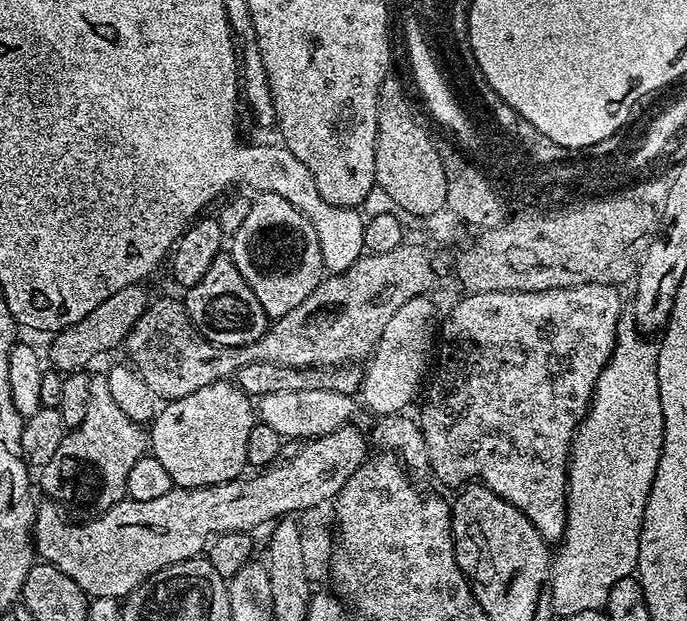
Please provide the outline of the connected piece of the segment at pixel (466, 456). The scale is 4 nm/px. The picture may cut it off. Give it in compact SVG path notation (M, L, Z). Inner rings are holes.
M590 282L582 286L566 286L554 290L538 290L537 292L473 292L465 295L448 312L448 317L438 328L438 359L427 385L428 401L418 415L418 423L426 438L428 451L428 468L438 479L450 487L459 489L473 482L479 482L498 494L506 502L510 502L549 542L560 542L564 538L564 528L568 524L568 458L572 454L572 439L584 421L588 405L592 403L592 395L596 389L602 370L608 365L612 351L616 345L616 331L626 312L626 300L620 297L621 289L615 284L599 284Z

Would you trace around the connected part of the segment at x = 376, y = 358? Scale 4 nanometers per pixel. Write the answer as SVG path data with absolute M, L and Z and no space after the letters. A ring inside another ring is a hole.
M425 295L416 296L400 306L394 317L386 324L382 338L373 349L369 361L371 364L367 365L361 384L360 396L378 416L397 415L405 411L404 408L425 383L436 344L434 306L428 299L430 298Z

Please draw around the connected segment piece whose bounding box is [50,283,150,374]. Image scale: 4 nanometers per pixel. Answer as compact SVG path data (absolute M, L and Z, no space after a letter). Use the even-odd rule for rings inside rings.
M131 284L123 290L106 298L105 302L96 306L90 314L86 314L81 322L76 322L73 326L66 327L62 331L53 335L50 346L51 364L57 371L67 374L69 372L81 371L93 360L98 354L104 354L116 346L117 348L123 343L128 336L130 329L142 316L150 303L145 285Z

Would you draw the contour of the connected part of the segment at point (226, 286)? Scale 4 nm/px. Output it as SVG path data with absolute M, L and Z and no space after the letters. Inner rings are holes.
M222 254L214 258L202 282L187 289L185 296L188 297L183 297L182 303L188 309L192 325L212 344L240 348L262 338L262 334L270 327L270 317L262 310L262 302L258 302L246 278L238 274L238 266L234 266L231 255Z

